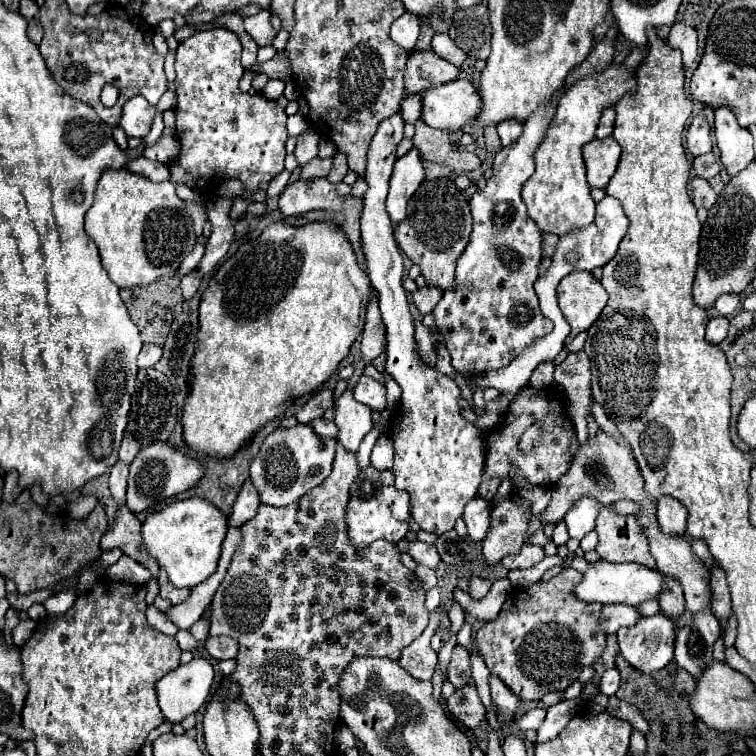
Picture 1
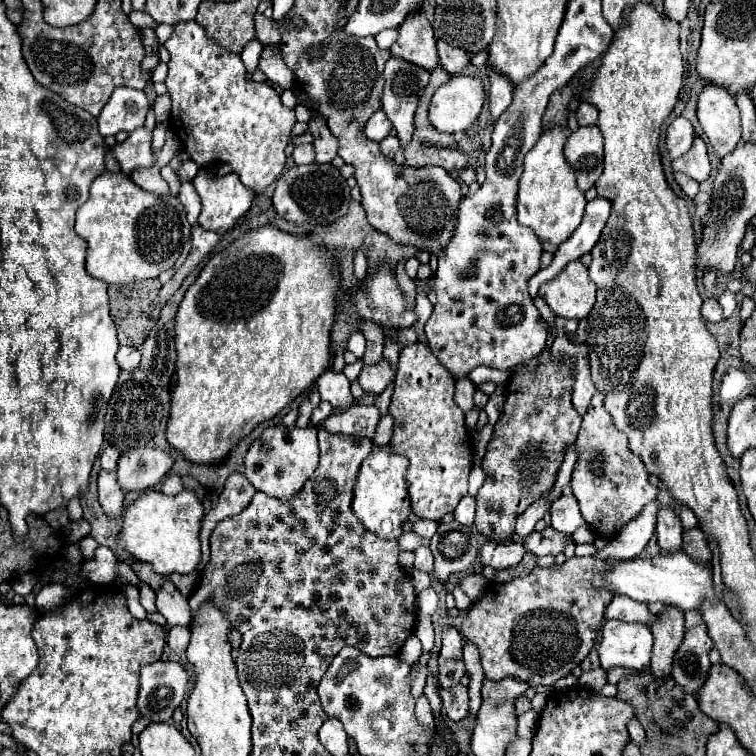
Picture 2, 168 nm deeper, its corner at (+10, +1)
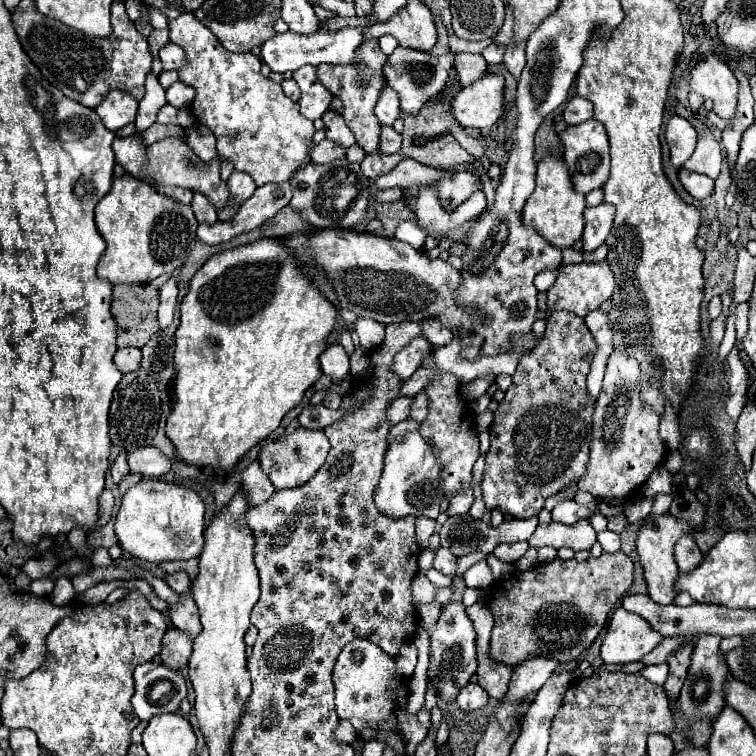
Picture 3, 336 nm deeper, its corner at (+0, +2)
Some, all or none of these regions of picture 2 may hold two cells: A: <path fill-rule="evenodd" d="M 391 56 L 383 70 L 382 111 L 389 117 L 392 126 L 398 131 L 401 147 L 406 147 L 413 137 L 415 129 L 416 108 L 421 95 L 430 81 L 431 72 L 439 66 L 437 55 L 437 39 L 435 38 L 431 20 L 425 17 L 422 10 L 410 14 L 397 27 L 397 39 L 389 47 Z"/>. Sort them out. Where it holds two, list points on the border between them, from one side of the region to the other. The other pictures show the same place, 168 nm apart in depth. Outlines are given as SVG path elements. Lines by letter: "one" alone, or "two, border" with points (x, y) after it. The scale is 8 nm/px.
A: two, border (391, 56), (398, 56), (431, 71)

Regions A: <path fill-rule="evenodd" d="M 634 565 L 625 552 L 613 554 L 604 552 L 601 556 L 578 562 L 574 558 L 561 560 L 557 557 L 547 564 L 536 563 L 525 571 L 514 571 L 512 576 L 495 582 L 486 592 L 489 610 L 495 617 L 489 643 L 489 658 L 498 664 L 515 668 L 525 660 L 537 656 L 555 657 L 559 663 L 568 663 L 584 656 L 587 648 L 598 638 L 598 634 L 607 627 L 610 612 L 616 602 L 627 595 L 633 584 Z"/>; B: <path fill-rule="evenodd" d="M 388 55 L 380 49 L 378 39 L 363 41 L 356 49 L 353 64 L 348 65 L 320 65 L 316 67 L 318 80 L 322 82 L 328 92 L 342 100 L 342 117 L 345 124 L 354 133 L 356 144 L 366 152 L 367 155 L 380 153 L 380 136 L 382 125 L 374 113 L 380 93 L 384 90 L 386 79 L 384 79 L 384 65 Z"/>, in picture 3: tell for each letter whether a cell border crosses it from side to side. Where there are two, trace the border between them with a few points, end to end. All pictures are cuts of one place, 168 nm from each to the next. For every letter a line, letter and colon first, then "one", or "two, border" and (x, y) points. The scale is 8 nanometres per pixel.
A: one
B: one

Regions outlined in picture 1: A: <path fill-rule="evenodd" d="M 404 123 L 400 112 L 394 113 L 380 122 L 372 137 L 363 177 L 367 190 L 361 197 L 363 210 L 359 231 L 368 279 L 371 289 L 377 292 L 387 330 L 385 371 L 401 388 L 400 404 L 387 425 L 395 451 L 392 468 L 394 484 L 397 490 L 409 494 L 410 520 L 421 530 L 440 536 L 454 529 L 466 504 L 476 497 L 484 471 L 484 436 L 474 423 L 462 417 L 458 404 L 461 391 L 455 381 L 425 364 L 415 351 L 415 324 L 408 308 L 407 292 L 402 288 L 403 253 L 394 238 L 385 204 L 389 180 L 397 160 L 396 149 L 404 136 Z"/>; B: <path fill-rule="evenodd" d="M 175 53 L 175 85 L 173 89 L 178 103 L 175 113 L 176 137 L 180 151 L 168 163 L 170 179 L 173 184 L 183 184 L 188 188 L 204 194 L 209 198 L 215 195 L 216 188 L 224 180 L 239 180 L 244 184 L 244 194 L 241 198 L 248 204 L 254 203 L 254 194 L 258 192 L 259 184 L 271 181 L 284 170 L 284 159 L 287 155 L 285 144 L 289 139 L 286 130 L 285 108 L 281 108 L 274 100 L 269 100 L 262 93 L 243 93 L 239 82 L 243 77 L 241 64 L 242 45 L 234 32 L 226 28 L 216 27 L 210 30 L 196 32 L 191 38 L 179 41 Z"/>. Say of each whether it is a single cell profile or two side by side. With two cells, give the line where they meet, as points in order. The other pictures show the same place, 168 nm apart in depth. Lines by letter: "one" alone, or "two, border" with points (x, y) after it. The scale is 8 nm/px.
A: one
B: one

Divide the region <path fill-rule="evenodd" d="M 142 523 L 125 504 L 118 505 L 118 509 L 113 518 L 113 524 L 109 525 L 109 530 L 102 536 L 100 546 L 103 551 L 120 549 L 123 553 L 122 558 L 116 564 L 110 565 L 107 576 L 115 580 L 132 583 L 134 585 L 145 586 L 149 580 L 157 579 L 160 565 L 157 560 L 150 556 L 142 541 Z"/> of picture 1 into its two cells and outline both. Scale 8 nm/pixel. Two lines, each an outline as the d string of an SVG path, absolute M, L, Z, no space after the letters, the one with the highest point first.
M126 503L118 505L113 524L102 536L100 546L103 551L120 549L123 555L148 568L153 579L157 579L161 567L143 547L141 530L141 521L128 509Z
M122 555L116 564L110 565L107 576L115 580L145 586L149 580L153 580L152 573L142 564L134 561L129 556Z

